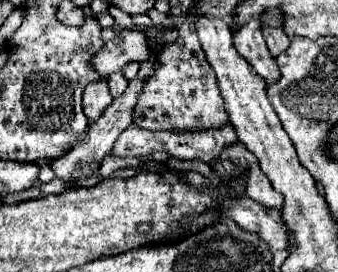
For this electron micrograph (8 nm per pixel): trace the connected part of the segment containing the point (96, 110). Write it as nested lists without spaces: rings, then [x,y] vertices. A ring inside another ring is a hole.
[[[98,80],[98,82],[88,84],[84,90],[84,114],[86,114],[86,118],[90,122],[98,120],[98,116],[110,104],[110,100],[112,100],[112,94],[110,94],[106,80]]]

